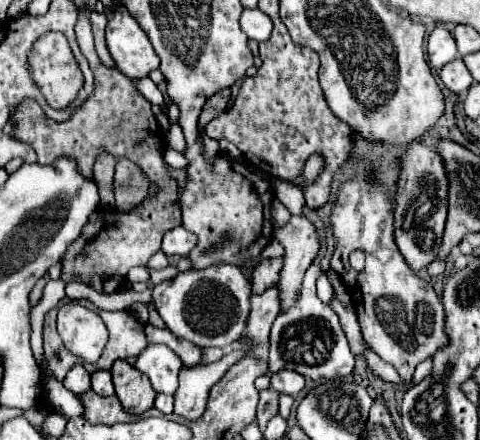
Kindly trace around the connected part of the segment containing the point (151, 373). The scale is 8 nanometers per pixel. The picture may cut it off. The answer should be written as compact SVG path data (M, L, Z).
M148 345L136 359L136 365L148 375L156 393L174 395L178 389L178 373L184 367L180 357L166 345Z

